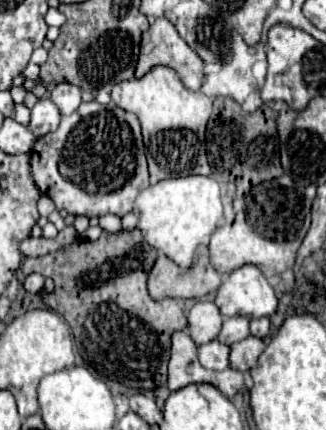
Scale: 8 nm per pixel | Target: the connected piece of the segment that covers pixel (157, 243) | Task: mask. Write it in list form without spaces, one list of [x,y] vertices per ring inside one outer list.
[[[186,176],[162,180],[142,190],[134,202],[134,214],[138,216],[138,230],[144,240],[180,268],[190,268],[196,248],[208,244],[216,228],[236,220],[236,210],[242,206],[242,196],[247,194],[240,194],[232,180],[229,180],[229,192],[220,193],[224,181],[212,176]]]

